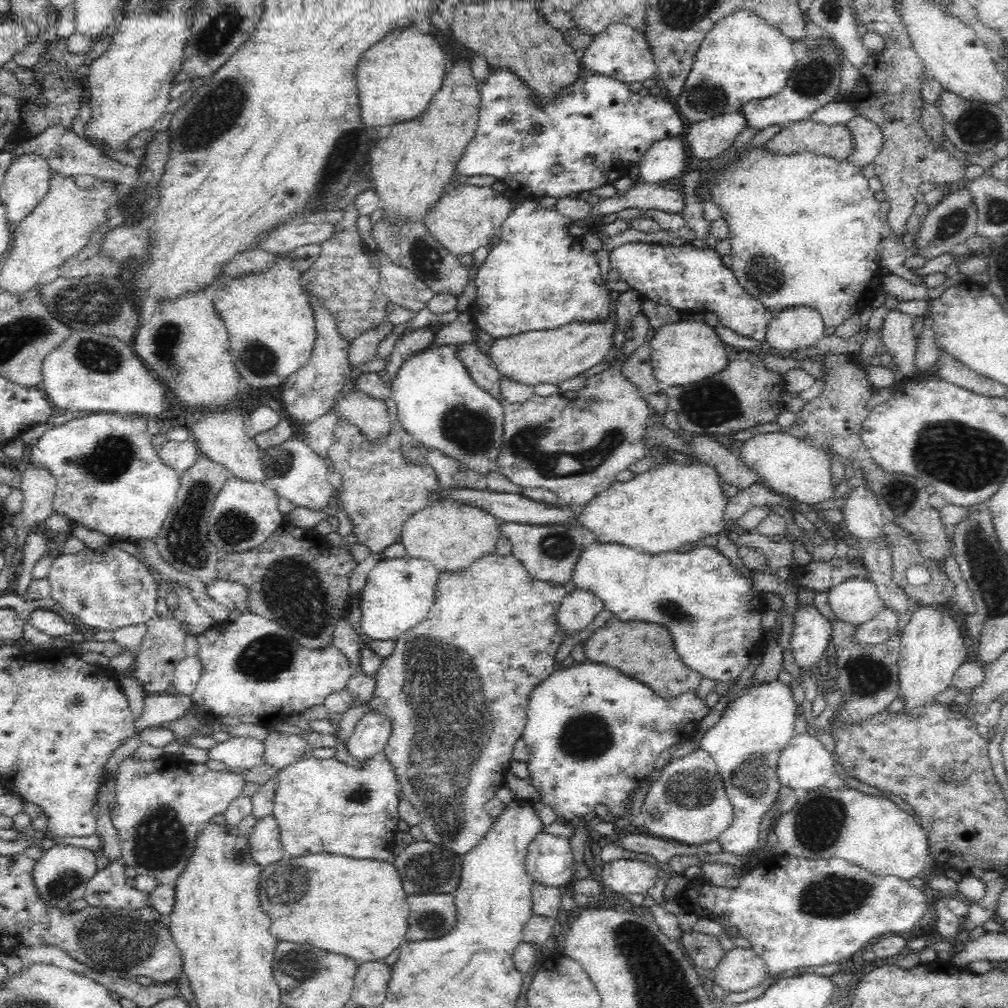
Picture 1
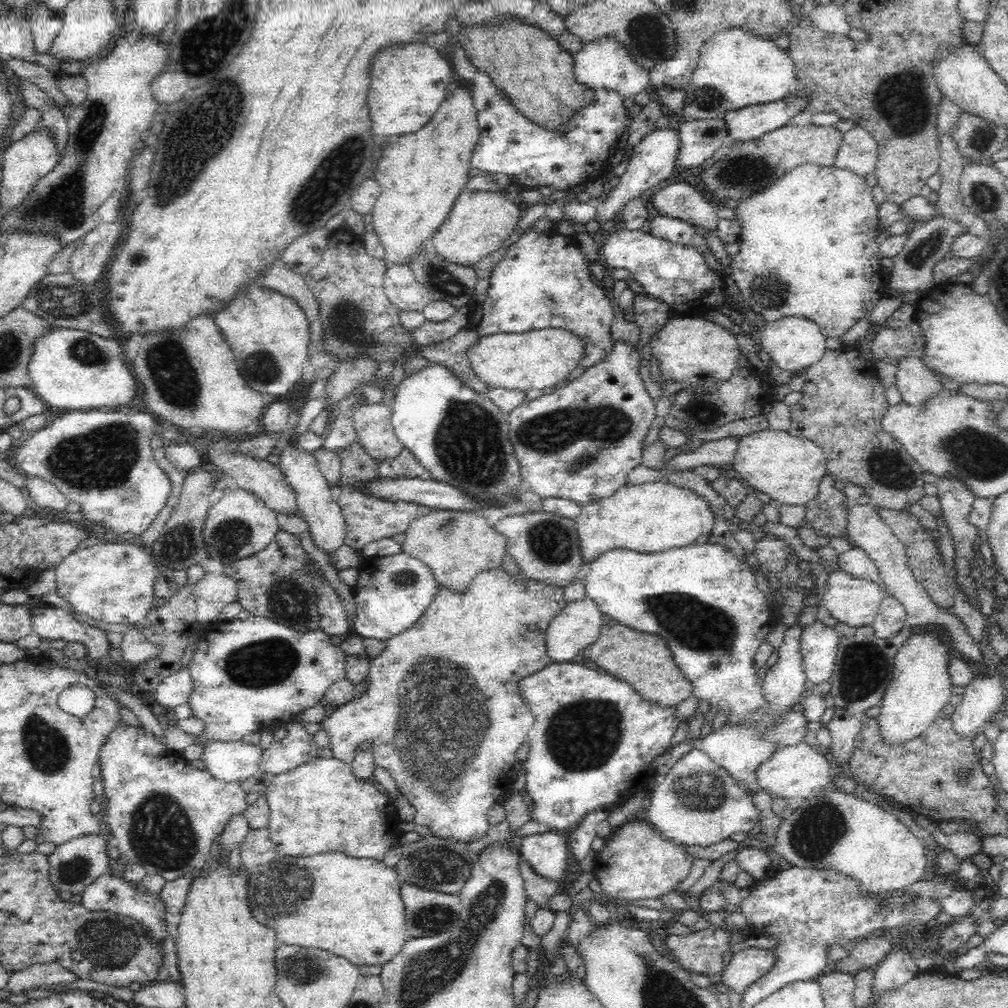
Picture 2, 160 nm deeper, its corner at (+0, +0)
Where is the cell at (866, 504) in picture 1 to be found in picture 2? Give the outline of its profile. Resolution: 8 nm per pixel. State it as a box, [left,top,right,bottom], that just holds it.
[844,503,985,663]

